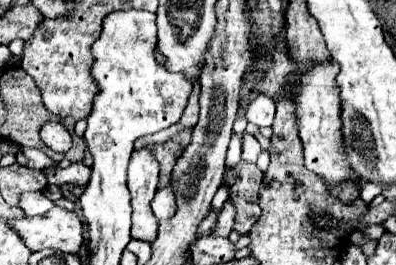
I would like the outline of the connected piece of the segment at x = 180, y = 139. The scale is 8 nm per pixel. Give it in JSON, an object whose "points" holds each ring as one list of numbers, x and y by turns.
{"points":[[186,127,180,133,176,133,172,139,168,139,166,143,148,143,148,145,144,145,146,149,150,149,154,153,154,157,160,163,160,187,168,185,174,161,178,161,178,157,184,153,184,149,190,141,192,141,192,129]]}

